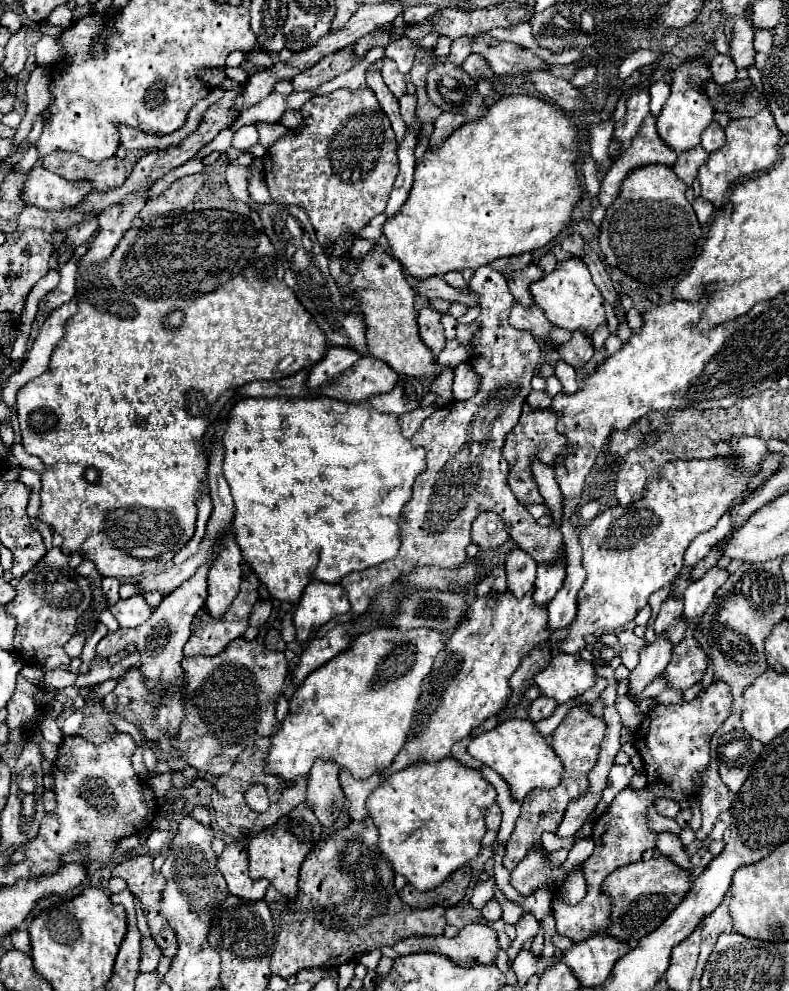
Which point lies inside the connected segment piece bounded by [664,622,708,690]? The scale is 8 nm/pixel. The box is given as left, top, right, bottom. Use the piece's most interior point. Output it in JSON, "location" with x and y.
{"location":[688,663]}

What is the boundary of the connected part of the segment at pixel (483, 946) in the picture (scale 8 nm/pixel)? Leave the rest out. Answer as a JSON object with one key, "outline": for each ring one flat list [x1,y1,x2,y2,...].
{"outline":[[468,924,454,938,408,936,396,942,392,948,398,956,406,956,414,952,438,952,452,958,460,966,492,964,498,954,496,932,490,926,482,926,482,924]]}

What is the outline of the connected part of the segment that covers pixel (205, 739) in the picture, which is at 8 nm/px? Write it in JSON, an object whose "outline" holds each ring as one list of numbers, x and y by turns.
{"outline":[[236,638,216,656,184,658,182,668,188,680,188,704,176,740,186,764,198,772,226,774,244,748,250,748,260,736,272,736,280,730,274,710,288,676,284,652,268,650,260,642]]}

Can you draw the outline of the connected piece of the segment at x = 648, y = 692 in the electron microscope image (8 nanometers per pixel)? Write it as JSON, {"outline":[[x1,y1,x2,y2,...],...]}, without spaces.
{"outline":[[658,677,633,701,638,705,641,700,655,698,658,694,664,691,666,687,666,679,664,677]]}

